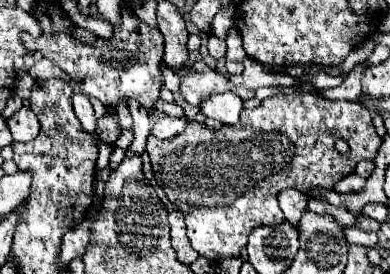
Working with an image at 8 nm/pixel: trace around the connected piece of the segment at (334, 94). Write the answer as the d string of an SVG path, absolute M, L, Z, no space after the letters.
M356 64L340 86L322 90L322 96L328 100L356 100L360 96L360 80L364 78L366 70L368 70L366 64Z

